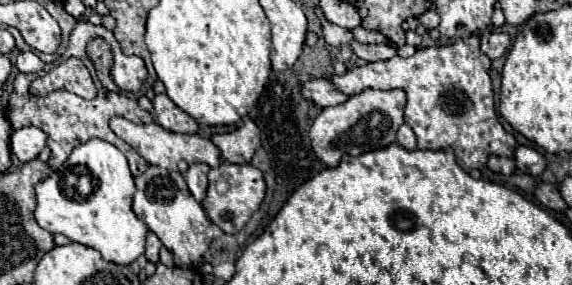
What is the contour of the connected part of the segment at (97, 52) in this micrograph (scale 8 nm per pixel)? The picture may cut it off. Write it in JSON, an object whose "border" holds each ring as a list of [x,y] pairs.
{"border":[[[102,38],[90,40],[86,54],[88,54],[88,58],[92,60],[92,64],[94,64],[94,68],[96,68],[96,74],[98,74],[98,80],[102,82],[102,86],[104,86],[106,90],[116,92],[118,88],[116,88],[116,84],[110,80],[110,74],[108,74],[108,70],[110,70],[110,66],[112,66],[112,56],[110,56],[110,48],[106,46],[106,42],[104,42]]]}

